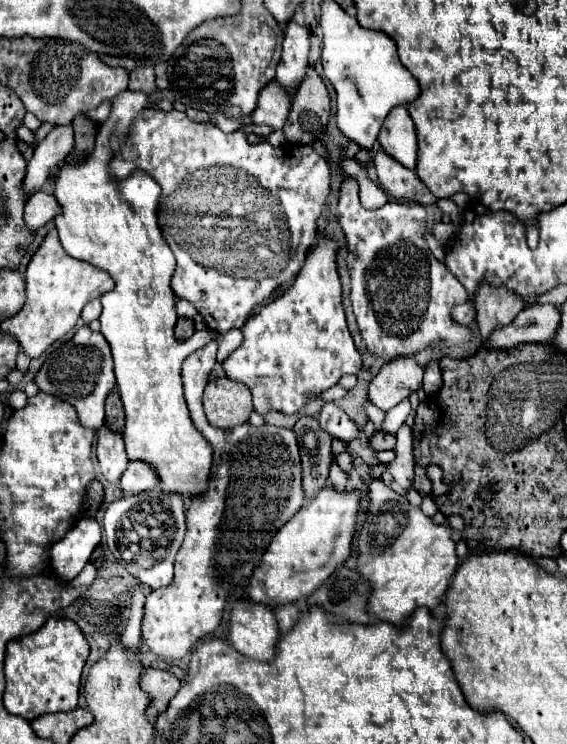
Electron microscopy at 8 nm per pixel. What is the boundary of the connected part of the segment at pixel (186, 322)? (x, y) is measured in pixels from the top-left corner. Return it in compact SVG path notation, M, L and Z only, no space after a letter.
M180 318L176 324L176 338L186 340L194 334L194 322L190 318Z

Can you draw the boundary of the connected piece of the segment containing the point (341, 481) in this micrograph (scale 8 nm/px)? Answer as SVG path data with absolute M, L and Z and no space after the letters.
M332 462L332 466L330 466L330 484L336 486L338 490L344 490L346 480L348 480L348 474L338 466L338 462Z

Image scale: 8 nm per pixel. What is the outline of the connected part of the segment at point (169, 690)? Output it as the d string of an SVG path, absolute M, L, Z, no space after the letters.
M144 668L140 678L140 688L152 698L150 706L146 708L146 718L150 724L154 724L156 716L168 708L170 698L174 698L180 690L180 680L172 672L158 668Z

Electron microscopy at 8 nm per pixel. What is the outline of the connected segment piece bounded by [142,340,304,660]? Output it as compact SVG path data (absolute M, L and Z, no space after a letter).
M212 340L190 354L182 366L190 418L214 450L208 488L188 502L188 532L176 554L174 580L166 588L152 590L144 604L142 638L154 654L168 660L180 660L200 638L218 628L230 586L234 588L244 576L252 574L272 536L304 504L302 462L290 428L242 424L226 432L206 420L202 390L216 364L216 350L218 342Z

